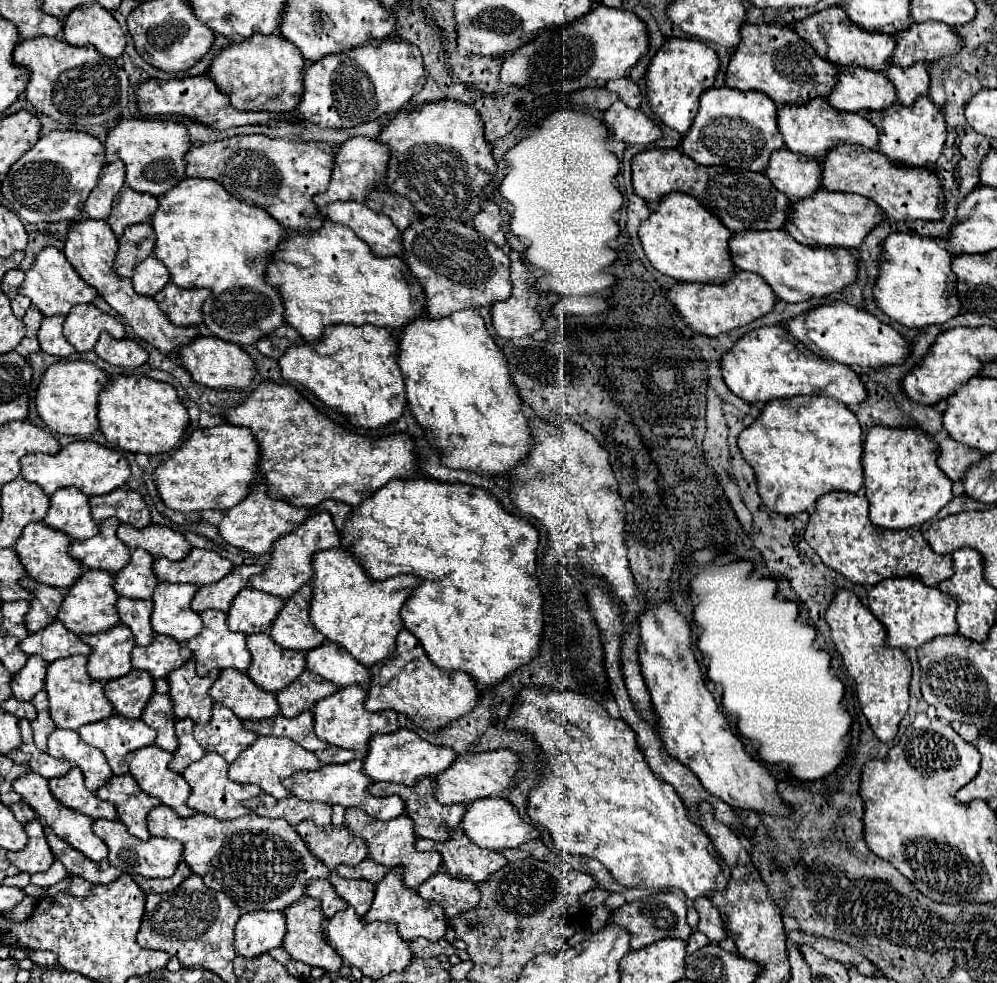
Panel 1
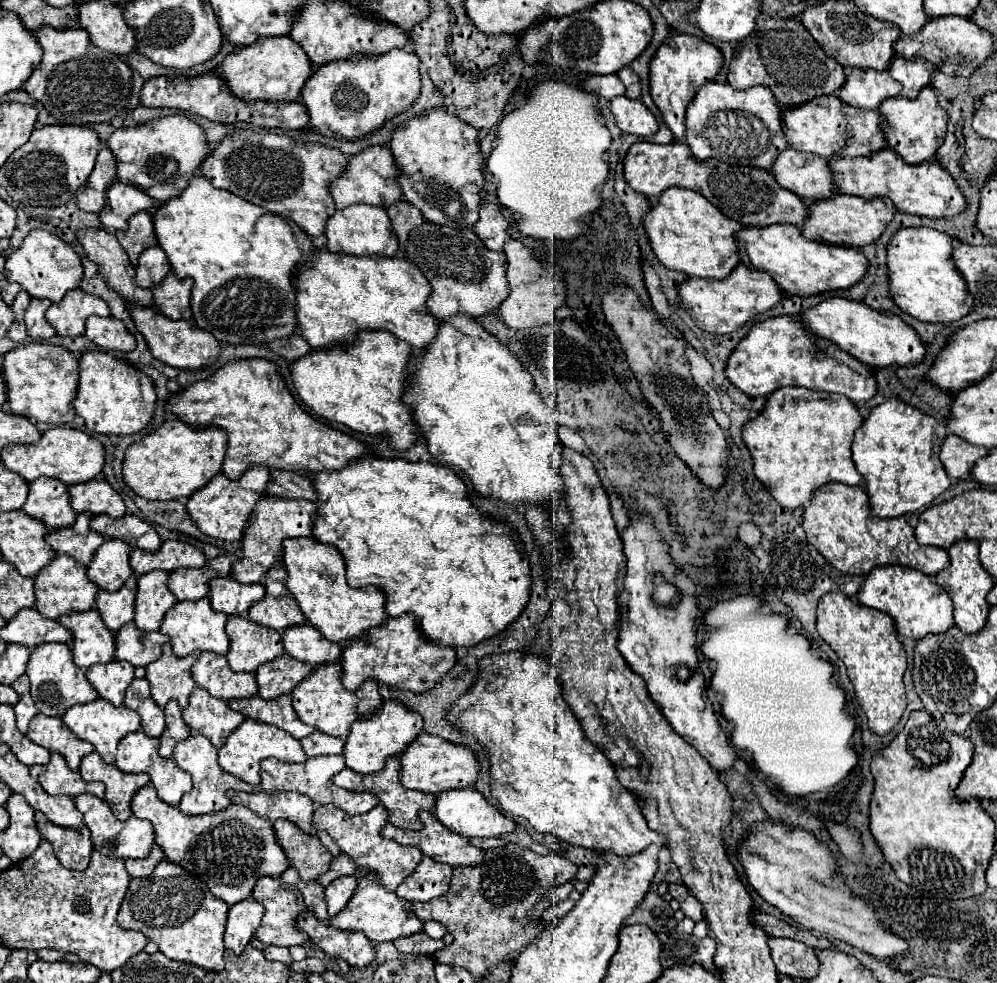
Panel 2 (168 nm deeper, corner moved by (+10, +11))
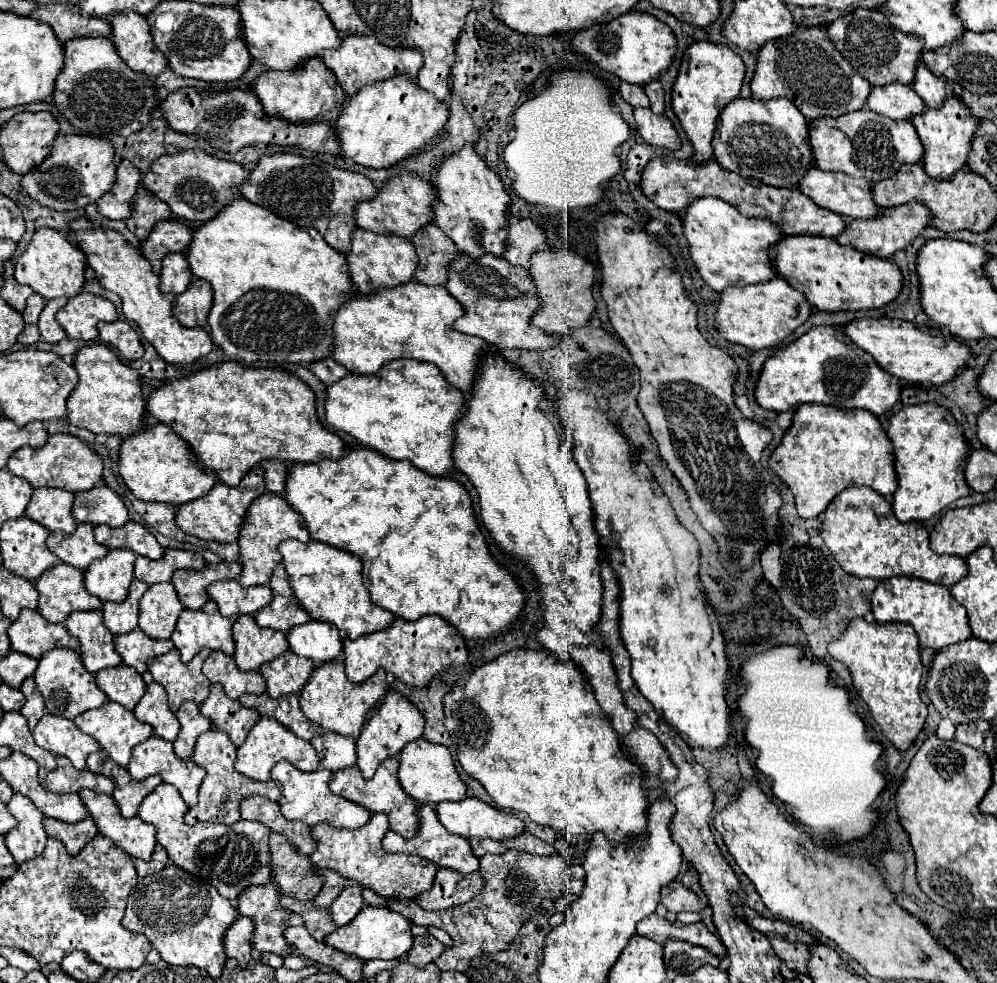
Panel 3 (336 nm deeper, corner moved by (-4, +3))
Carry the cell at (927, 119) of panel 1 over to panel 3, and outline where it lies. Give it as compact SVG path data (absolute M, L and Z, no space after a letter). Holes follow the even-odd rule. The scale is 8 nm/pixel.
M952 96L944 102L942 108L926 108L924 114L914 116L910 120L920 136L920 142L924 146L924 168L932 178L952 178L954 172L962 170L966 166L970 148L972 148L972 136L978 130L980 120L968 110L968 106L958 98Z

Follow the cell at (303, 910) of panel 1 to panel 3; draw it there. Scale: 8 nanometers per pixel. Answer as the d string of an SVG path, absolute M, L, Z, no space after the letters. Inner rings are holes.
M272 882L246 888L246 892L238 896L236 908L240 916L254 920L252 948L258 952L274 952L278 956L288 956L292 952L284 940L284 928L298 916L280 908L280 894Z

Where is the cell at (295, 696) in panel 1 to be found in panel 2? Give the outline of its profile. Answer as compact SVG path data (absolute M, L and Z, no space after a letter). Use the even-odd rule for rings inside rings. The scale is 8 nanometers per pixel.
M282 654L274 662L268 662L256 670L258 694L264 700L278 698L282 694L292 694L292 690L312 674L312 666L294 660L288 654Z

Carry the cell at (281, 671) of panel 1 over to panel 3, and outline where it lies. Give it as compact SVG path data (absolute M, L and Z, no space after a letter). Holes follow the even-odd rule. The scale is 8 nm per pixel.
M238 616L232 626L232 632L234 632L234 644L236 644L234 660L236 660L238 668L244 672L258 670L264 662L270 662L288 650L288 640L286 640L284 632L272 630L272 628L260 628L252 616Z

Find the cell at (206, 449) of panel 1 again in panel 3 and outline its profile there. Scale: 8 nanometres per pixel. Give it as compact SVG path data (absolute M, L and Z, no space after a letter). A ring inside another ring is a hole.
M166 424L146 426L134 432L134 436L124 438L118 454L118 472L138 500L168 502L174 506L204 496L218 482L216 474L212 470L204 470L186 442Z

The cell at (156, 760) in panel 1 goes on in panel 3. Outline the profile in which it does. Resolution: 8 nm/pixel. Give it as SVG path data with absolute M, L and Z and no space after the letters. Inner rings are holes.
M150 736L146 742L134 746L132 750L132 758L130 758L130 764L128 764L128 772L132 774L132 778L136 780L142 780L146 776L152 776L152 774L160 774L164 782L172 784L178 788L178 792L182 794L184 802L192 808L196 802L198 802L198 788L202 784L202 778L206 774L206 770L198 764L194 764L192 760L180 760L176 754L174 754L174 748L172 748L172 742L166 742L158 736Z

